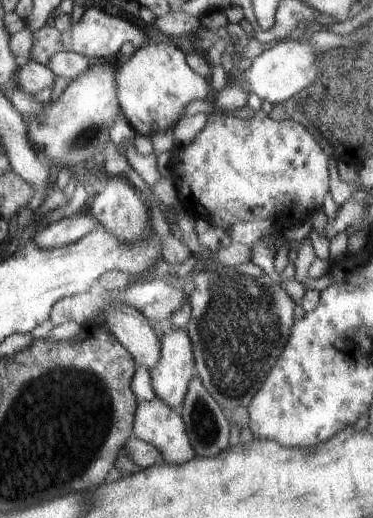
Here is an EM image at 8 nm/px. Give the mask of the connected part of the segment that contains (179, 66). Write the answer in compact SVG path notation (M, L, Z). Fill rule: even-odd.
M165 42L148 44L133 53L128 58L119 58L120 63L116 81L118 82L118 101L120 110L136 130L137 134L151 138L155 134L165 132L172 128L185 114L185 106L193 100L206 100L212 98L211 82L191 70L186 63L186 55L175 46Z

